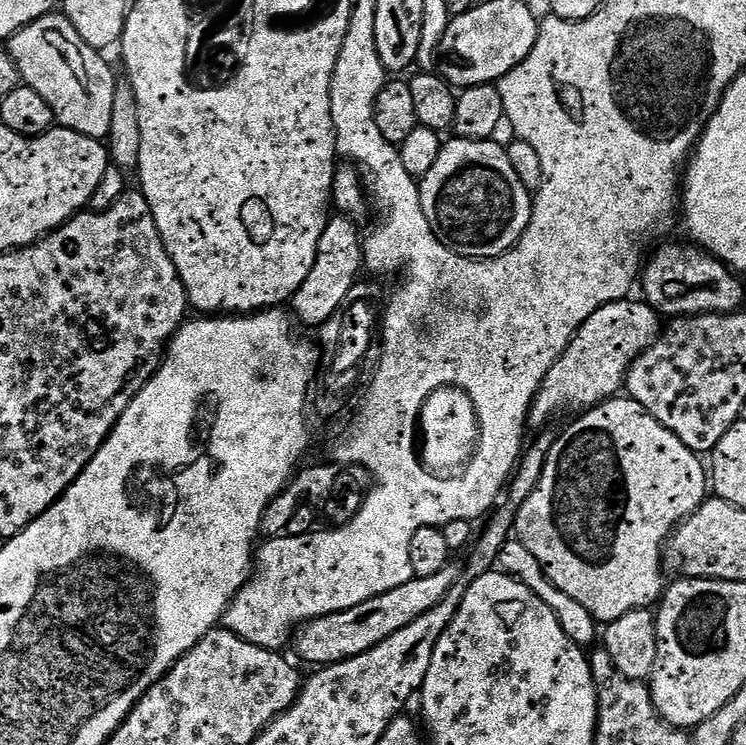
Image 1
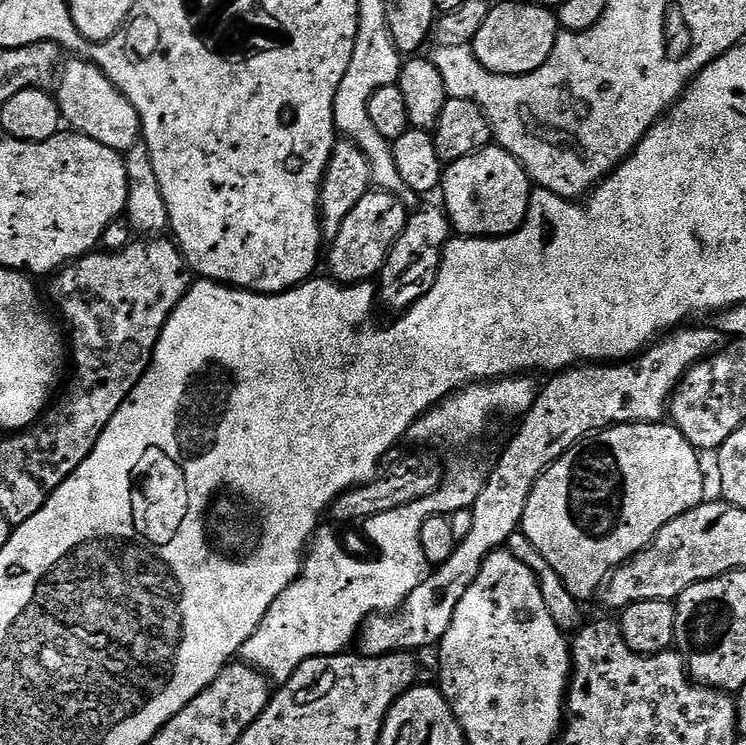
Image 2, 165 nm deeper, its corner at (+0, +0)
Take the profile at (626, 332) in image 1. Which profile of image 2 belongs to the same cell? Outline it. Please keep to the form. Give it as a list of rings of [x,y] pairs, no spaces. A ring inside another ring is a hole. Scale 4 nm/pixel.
[[[684,326],[679,330],[672,330],[667,333],[663,338],[657,339],[655,342],[648,345],[643,352],[640,353],[638,359],[633,358],[623,362],[605,362],[603,364],[589,364],[587,366],[577,366],[568,369],[567,372],[558,372],[551,377],[552,380],[548,385],[541,387],[536,394],[536,400],[530,406],[530,410],[524,413],[522,419],[519,421],[520,429],[512,436],[512,441],[504,448],[504,453],[496,460],[496,465],[493,466],[492,472],[487,473],[482,490],[478,494],[478,498],[472,503],[471,510],[474,514],[474,523],[470,526],[470,534],[466,534],[464,540],[457,543],[454,554],[450,558],[446,558],[446,562],[435,565],[429,571],[428,577],[421,582],[414,591],[408,595],[406,602],[400,609],[394,612],[378,612],[374,616],[367,616],[364,619],[364,624],[361,625],[358,633],[358,648],[359,655],[361,656],[389,656],[392,652],[407,652],[409,654],[419,653],[419,648],[428,648],[431,646],[439,645],[441,638],[446,634],[446,630],[450,630],[450,622],[454,618],[454,610],[458,610],[458,602],[462,602],[462,598],[466,595],[466,590],[470,590],[470,586],[474,586],[474,578],[478,578],[478,570],[482,570],[482,566],[486,562],[486,558],[492,552],[499,552],[507,545],[509,538],[517,532],[517,530],[524,523],[524,515],[526,514],[526,502],[530,498],[530,494],[534,490],[534,486],[538,482],[538,478],[546,469],[558,458],[562,458],[562,454],[566,454],[579,442],[579,440],[586,440],[589,436],[601,432],[604,428],[613,428],[616,424],[659,424],[669,415],[670,401],[672,393],[675,392],[677,384],[680,379],[686,375],[698,362],[707,360],[709,356],[719,352],[726,343],[726,338],[719,330],[719,327],[712,326],[712,328],[688,328],[692,326]]]

